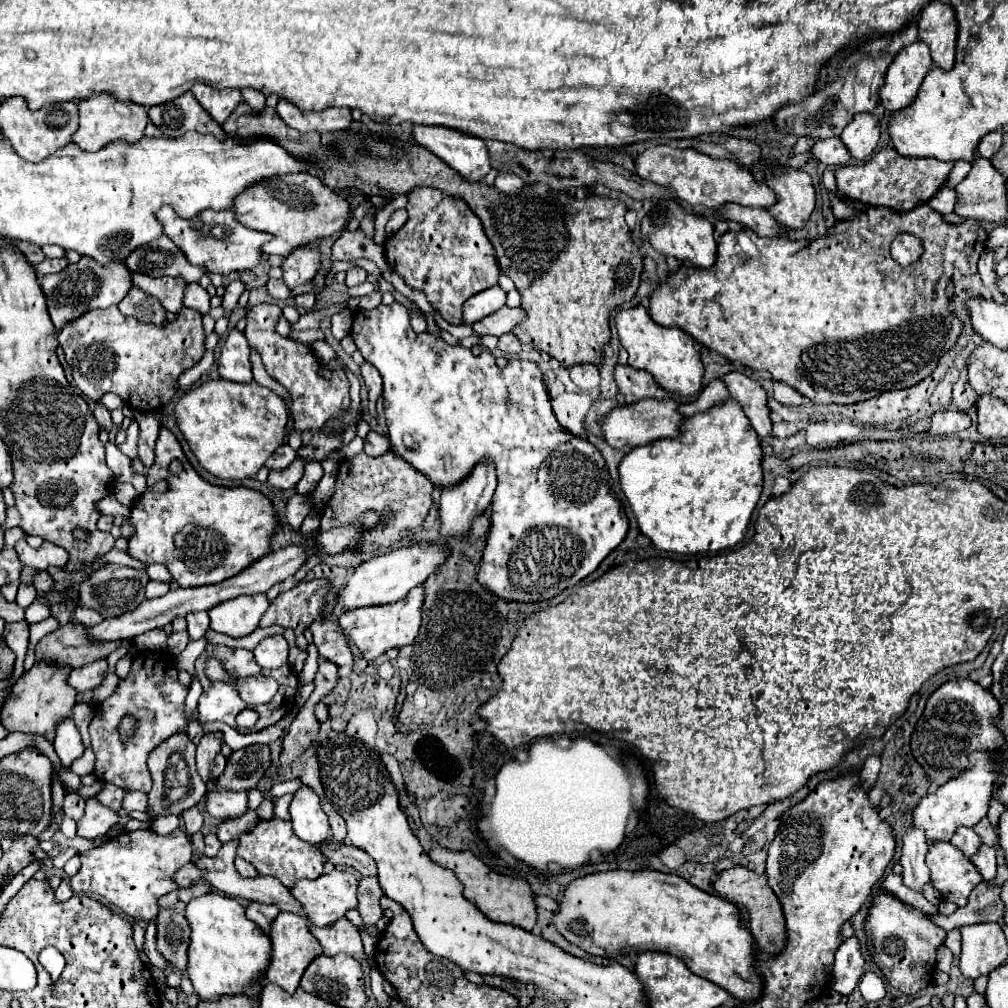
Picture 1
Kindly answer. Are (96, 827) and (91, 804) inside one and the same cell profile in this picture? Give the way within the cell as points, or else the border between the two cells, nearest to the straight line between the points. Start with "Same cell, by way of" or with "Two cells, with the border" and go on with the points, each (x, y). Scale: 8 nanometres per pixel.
Same cell, by way of (90, 823)

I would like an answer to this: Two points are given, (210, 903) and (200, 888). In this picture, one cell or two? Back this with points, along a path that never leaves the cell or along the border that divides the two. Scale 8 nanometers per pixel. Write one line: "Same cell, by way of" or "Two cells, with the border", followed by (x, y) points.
Two cells, with the border (186, 972), (191, 933), (185, 916), (186, 905), (192, 899), (197, 899), (212, 891)

